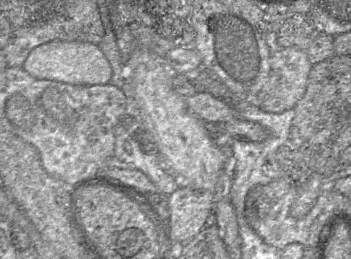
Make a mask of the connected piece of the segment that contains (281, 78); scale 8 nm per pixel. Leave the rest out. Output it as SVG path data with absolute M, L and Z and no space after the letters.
M288 47L272 51L270 73L260 92L258 94L234 94L231 92L231 101L226 102L247 101L270 113L282 113L292 109L305 94L312 66L305 50Z

